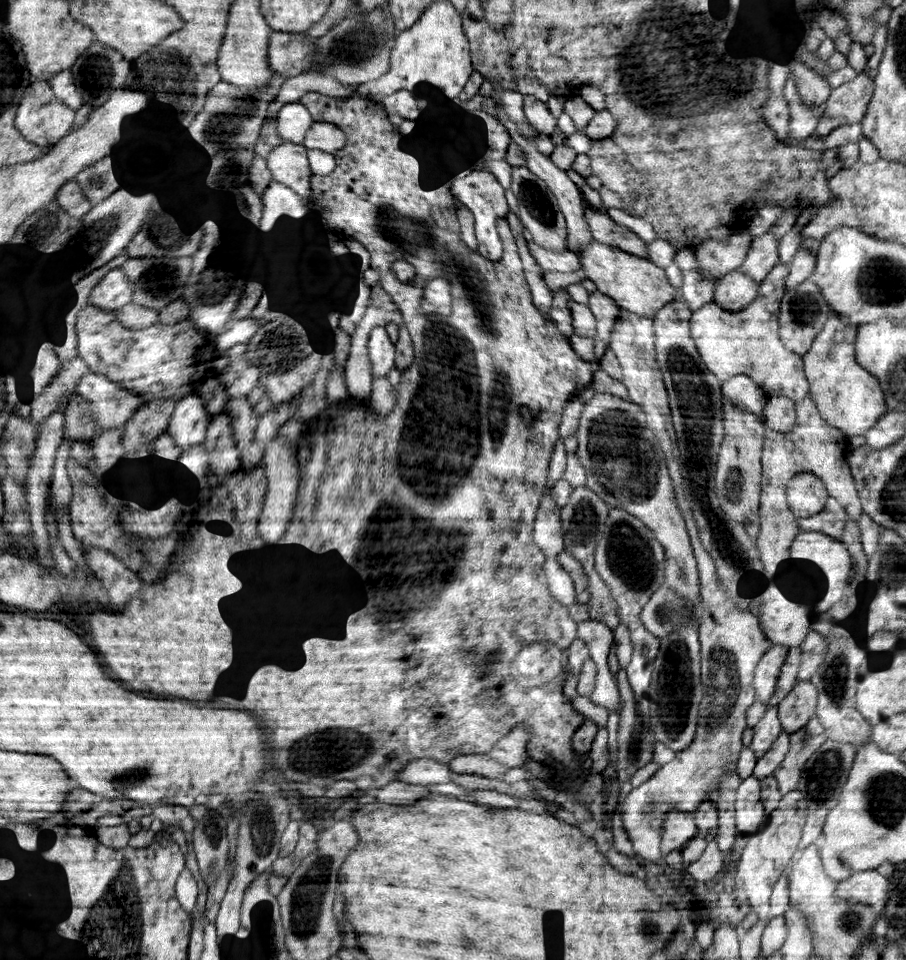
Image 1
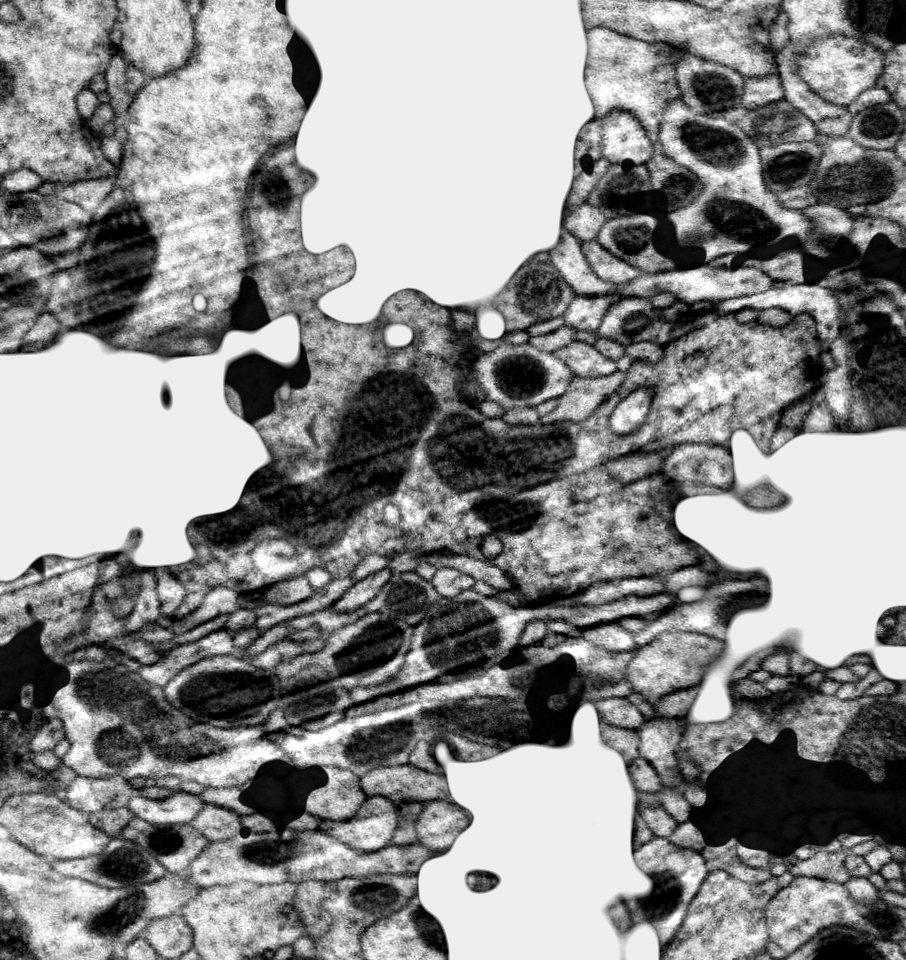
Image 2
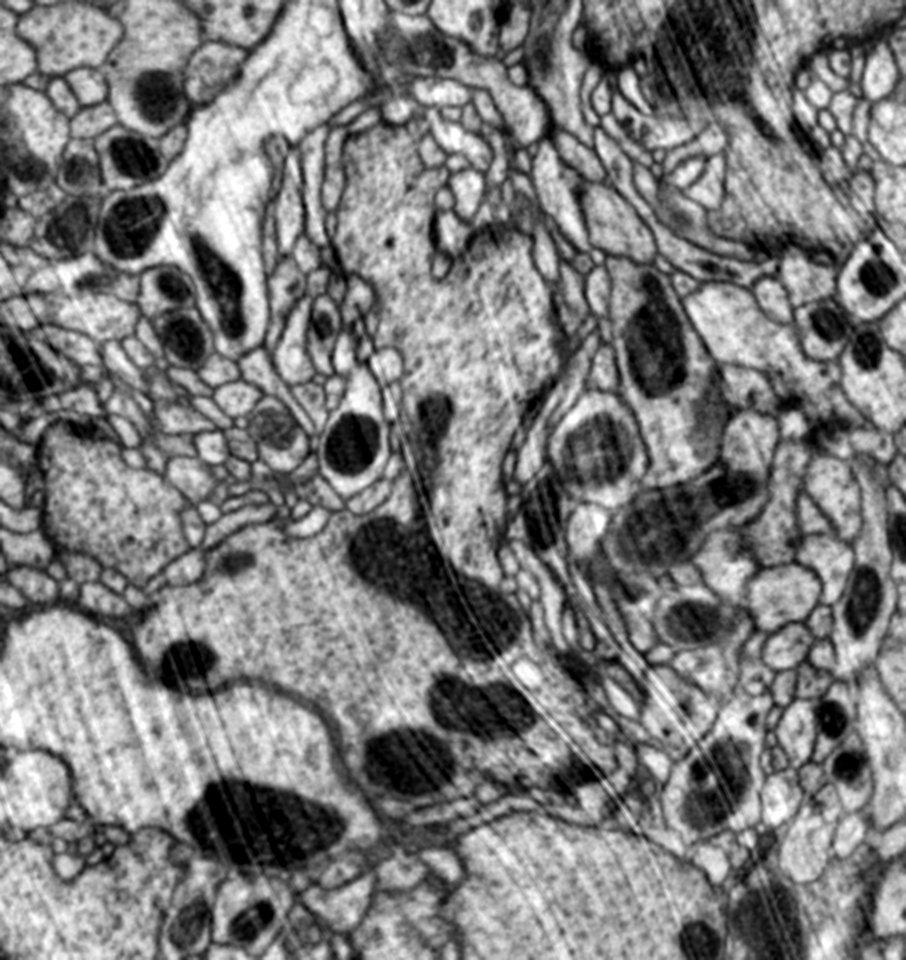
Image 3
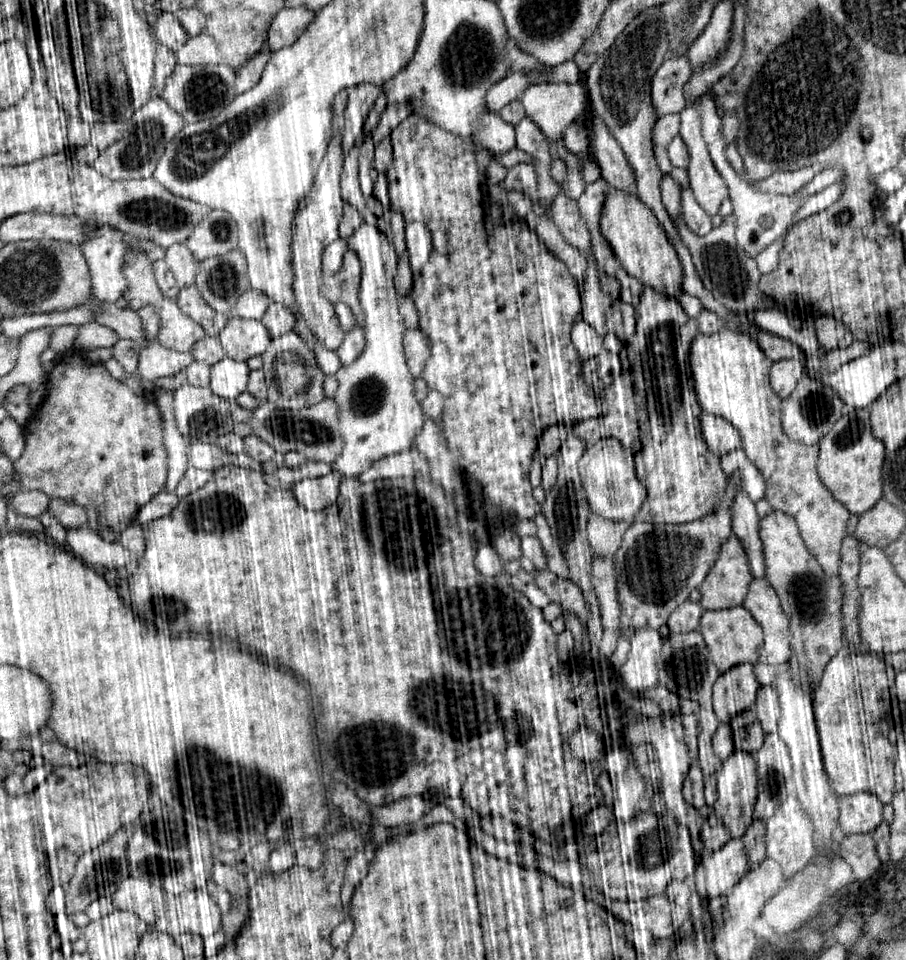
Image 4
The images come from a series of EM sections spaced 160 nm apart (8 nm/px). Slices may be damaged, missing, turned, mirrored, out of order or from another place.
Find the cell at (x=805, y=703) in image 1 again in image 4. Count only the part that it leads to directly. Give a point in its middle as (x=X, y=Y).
(x=749, y=736)

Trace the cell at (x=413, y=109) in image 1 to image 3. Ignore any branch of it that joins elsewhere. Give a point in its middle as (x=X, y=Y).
(x=452, y=137)

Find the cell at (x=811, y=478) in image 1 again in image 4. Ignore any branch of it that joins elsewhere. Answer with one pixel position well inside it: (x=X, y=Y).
(x=813, y=604)

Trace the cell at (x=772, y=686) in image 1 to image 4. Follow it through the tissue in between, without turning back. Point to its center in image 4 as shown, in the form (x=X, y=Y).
(x=735, y=692)

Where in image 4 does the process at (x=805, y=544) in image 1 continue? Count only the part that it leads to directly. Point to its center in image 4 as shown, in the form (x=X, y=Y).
(x=761, y=603)

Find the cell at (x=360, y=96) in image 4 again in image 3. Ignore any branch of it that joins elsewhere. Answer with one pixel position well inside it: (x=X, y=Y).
(x=289, y=204)

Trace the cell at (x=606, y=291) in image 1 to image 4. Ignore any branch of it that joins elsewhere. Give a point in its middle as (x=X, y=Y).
(x=642, y=247)

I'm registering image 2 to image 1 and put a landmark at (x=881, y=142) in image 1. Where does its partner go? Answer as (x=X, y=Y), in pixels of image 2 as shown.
(x=792, y=885)

